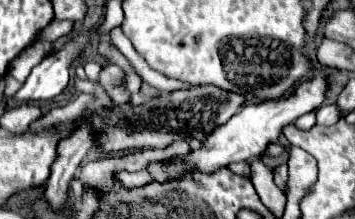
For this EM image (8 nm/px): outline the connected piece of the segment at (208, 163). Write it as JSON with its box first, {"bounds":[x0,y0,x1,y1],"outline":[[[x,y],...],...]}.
{"bounds":[116,72,326,190],"outline":[[[314,72],[308,80],[300,82],[298,88],[294,90],[292,96],[288,98],[280,98],[280,100],[264,100],[264,102],[254,102],[252,106],[244,106],[240,112],[236,112],[226,124],[216,126],[208,136],[204,136],[202,146],[198,150],[188,152],[186,156],[178,156],[176,160],[164,160],[164,162],[152,162],[148,164],[148,168],[140,170],[140,172],[116,172],[116,180],[122,184],[122,188],[126,190],[134,190],[134,188],[142,188],[146,184],[152,182],[172,182],[172,180],[180,180],[184,176],[184,172],[216,172],[220,168],[228,168],[234,162],[252,162],[254,158],[258,158],[266,146],[270,142],[276,142],[278,134],[282,132],[282,126],[292,124],[296,118],[300,118],[306,112],[312,112],[314,108],[318,108],[324,100],[324,92],[326,92],[326,76],[320,72]]]}

